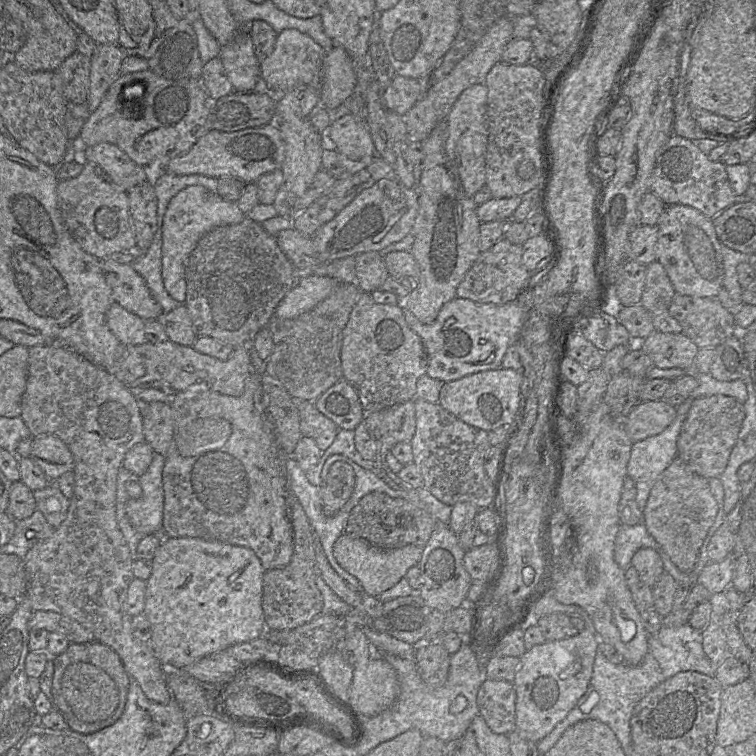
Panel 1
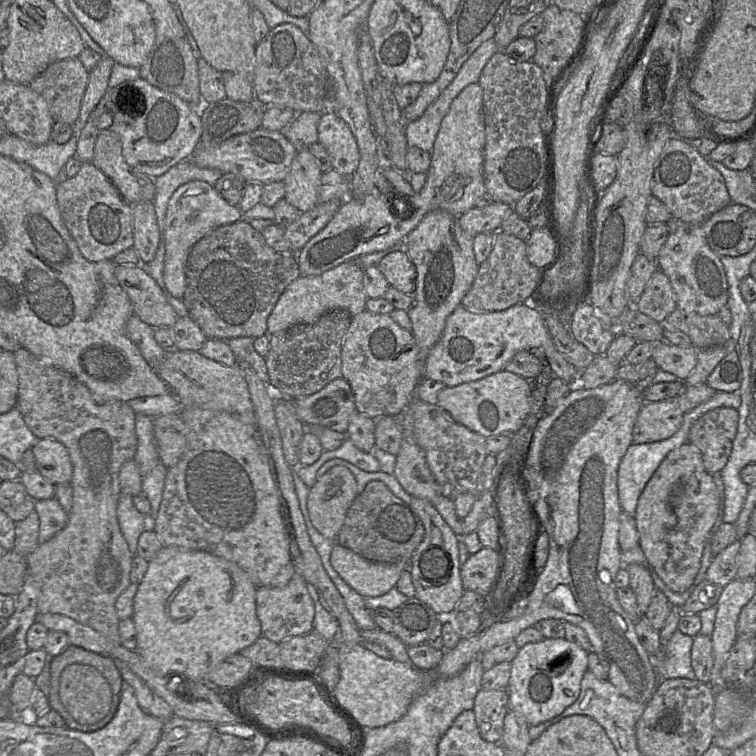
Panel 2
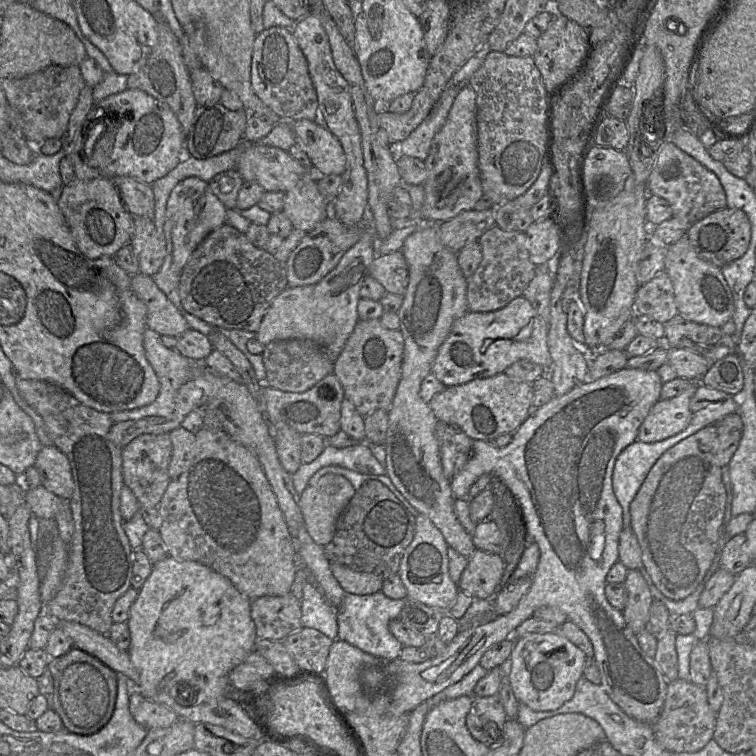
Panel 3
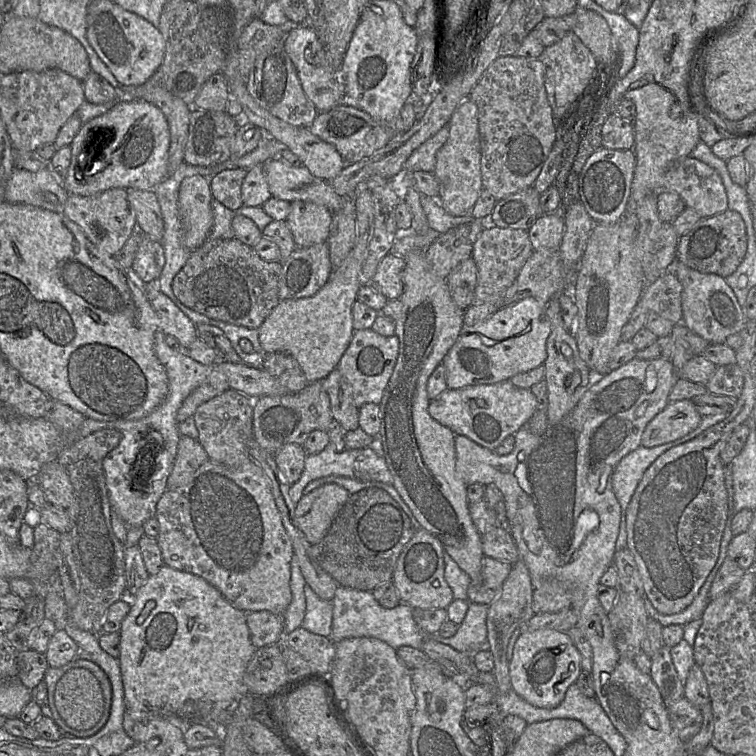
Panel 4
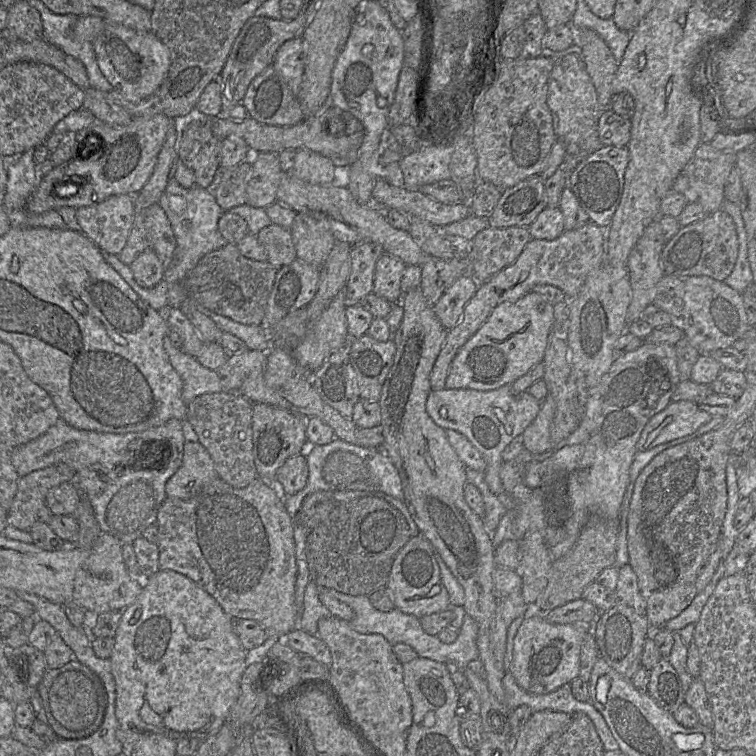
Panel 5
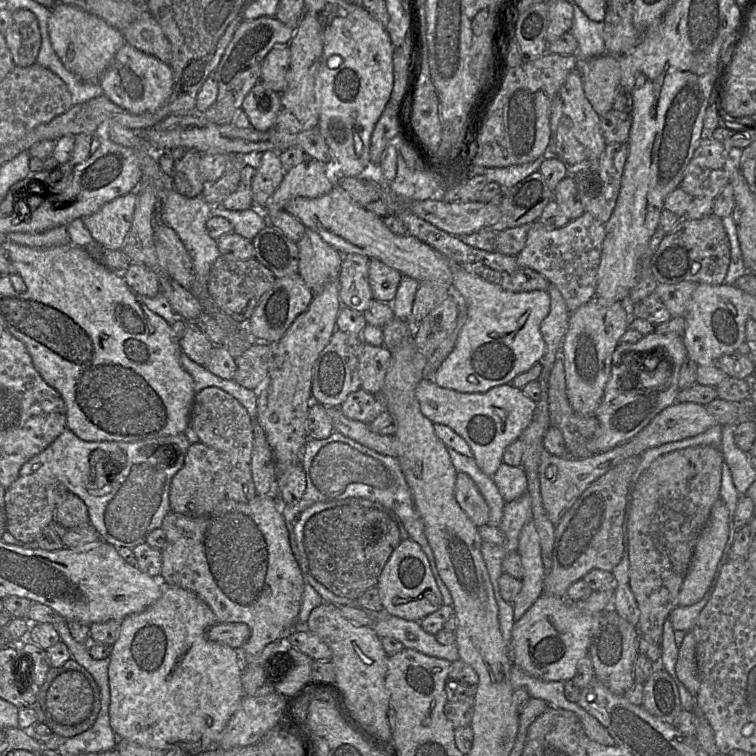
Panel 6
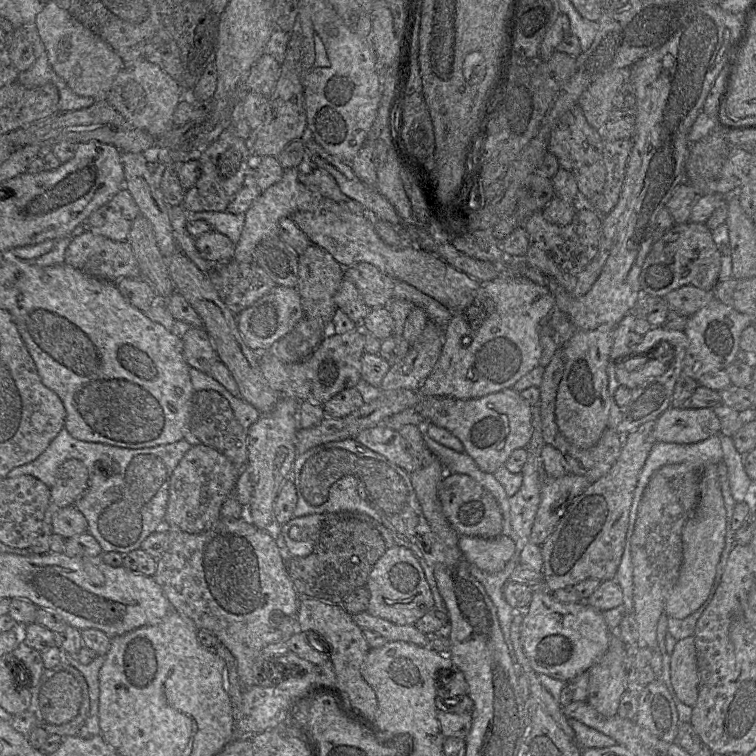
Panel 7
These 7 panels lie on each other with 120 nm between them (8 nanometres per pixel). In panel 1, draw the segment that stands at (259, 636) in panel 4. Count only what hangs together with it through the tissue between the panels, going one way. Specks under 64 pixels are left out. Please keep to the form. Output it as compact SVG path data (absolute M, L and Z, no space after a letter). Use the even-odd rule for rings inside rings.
M293 554L289 564L283 568L265 570L263 576L262 608L267 630L289 630L299 627L313 620L321 614L323 598L319 591L315 578L317 575L316 565Z

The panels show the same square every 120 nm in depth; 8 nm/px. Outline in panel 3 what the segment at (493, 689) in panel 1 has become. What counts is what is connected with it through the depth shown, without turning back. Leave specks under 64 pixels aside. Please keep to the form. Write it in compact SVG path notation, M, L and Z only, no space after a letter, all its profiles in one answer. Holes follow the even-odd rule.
M498 694L486 697L473 697L466 725L471 736L490 748L503 735L507 721L501 698Z

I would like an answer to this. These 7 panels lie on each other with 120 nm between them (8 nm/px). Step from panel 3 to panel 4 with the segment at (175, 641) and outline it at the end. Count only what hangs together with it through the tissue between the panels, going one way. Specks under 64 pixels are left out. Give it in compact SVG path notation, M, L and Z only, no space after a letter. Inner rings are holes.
M163 565L156 574L150 575L146 583L137 592L135 602L123 620L120 629L120 656L118 660L124 686L125 712L128 712L137 721L166 719L185 731L192 725L215 725L220 716L233 708L239 696L243 693L243 677L248 663L257 649L250 639L246 615L247 612L235 608L217 588L200 576L166 565ZM148 601L154 601L156 604L155 608L148 618L139 625L137 618Z

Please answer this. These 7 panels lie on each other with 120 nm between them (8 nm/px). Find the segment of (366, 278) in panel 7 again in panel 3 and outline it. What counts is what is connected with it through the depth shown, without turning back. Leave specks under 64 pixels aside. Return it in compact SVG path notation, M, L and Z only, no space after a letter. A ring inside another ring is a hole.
M401 251L385 255L375 255L368 267L368 275L377 280L388 293L404 295L409 273Z

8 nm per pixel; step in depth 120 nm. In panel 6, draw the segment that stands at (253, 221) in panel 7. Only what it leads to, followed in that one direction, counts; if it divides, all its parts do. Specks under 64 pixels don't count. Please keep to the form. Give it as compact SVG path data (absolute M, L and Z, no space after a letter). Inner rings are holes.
M306 154L302 163L285 173L280 186L268 199L263 215L268 219L296 197L317 198L328 194L336 185L334 171L332 162L324 163Z

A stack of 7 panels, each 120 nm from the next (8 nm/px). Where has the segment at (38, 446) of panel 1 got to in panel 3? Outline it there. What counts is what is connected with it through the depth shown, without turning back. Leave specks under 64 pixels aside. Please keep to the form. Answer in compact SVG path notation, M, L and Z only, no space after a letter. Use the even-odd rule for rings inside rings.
M55 445L43 446L34 464L41 485L58 497L70 500L74 491L71 466L67 456Z

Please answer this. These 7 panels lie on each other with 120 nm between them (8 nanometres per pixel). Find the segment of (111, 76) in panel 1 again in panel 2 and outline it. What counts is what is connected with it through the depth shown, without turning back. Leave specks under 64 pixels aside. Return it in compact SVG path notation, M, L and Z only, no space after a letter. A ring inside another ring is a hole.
M105 55L101 57L96 67L89 72L88 84L82 99L80 113L72 125L72 137L77 137L77 142L92 111L98 105L107 89L109 89L108 82L114 64L114 60Z

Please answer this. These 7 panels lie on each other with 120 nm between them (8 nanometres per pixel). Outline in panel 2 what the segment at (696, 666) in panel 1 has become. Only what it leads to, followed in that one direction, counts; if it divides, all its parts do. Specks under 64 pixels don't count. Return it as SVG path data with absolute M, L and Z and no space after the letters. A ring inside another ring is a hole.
M676 630L663 646L660 656L654 656L656 671L661 679L696 679L691 665L693 637Z

